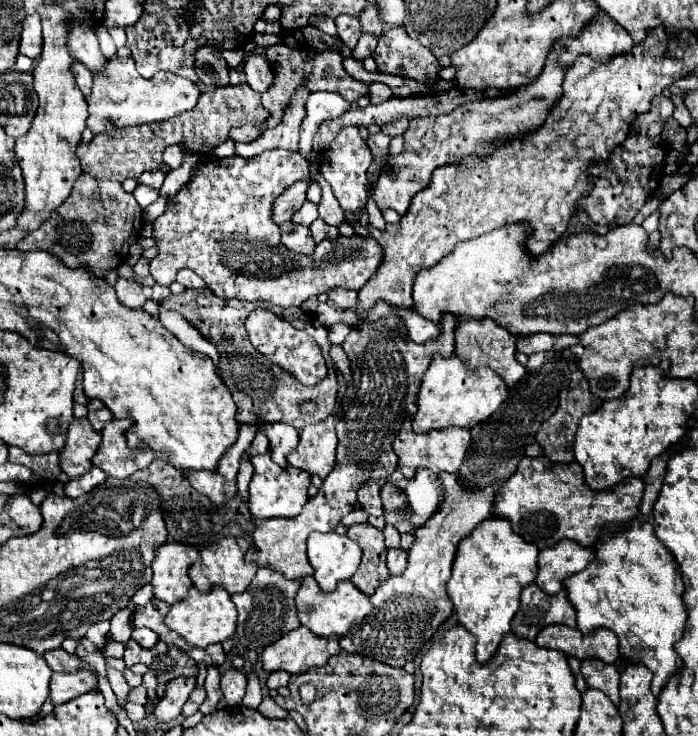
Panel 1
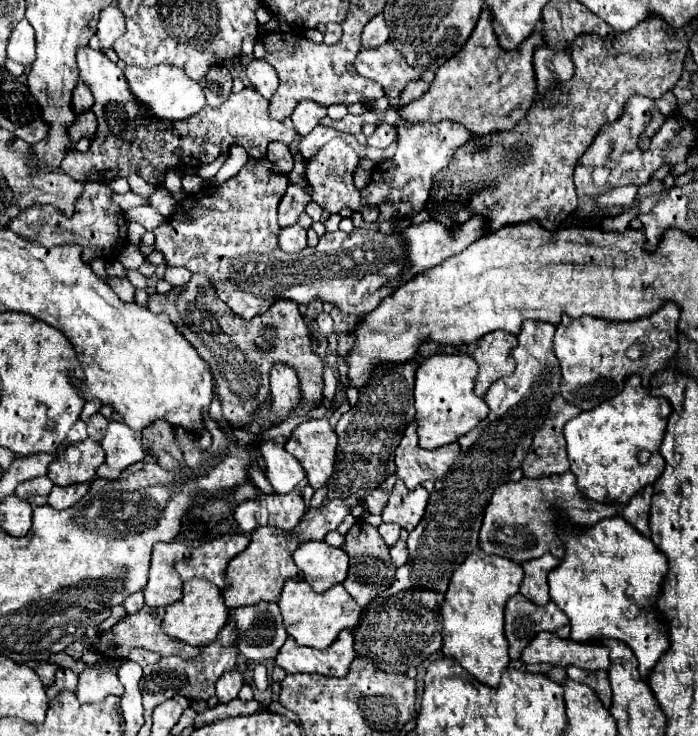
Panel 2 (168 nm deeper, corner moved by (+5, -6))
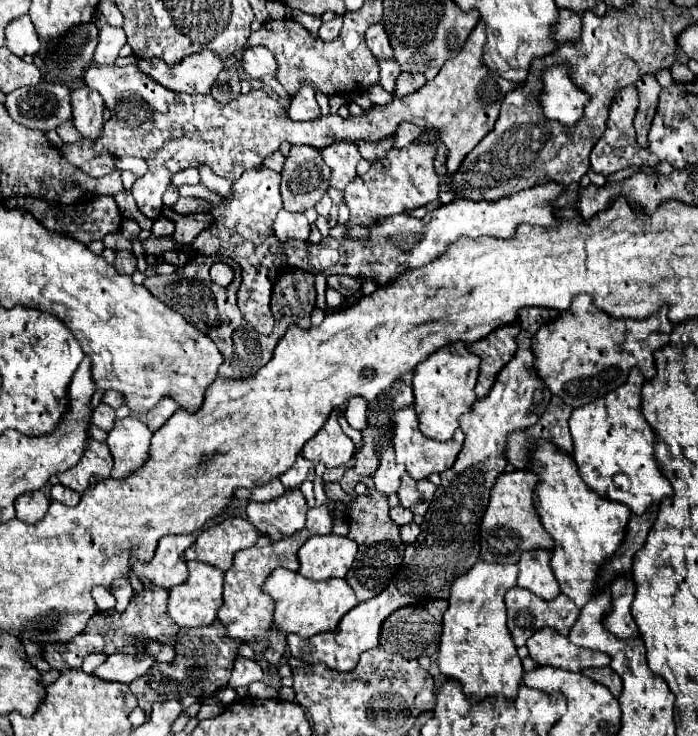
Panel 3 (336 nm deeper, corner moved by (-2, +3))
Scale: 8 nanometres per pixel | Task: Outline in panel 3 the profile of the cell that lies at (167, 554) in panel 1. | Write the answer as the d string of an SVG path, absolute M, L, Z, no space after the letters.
M167 535L159 539L151 561L131 559L133 571L147 585L163 585L165 589L187 581L187 563L183 551L195 541L193 535Z

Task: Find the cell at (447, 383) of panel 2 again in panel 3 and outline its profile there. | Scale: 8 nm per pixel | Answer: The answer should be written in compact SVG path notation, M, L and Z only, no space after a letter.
M451 343L429 355L419 367L413 371L413 395L415 395L415 413L419 421L419 431L431 439L447 441L453 437L459 427L459 417L471 411L477 395L473 391L477 373L479 373L479 357L473 355L465 343Z

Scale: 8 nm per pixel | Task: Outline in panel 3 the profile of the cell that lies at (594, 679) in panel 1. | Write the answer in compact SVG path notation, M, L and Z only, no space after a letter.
M599 667L599 669L583 669L583 675L593 679L599 685L605 685L613 697L621 695L621 677L611 667Z

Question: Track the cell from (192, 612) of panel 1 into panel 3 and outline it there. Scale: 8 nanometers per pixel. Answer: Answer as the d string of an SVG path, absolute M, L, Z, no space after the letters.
M189 561L189 579L179 587L169 589L169 615L179 627L205 627L217 619L217 611L223 603L223 571L207 563Z

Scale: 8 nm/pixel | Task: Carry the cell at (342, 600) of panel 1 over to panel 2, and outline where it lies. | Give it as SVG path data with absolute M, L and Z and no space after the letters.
M288 580L282 588L278 606L282 610L286 632L300 646L312 646L312 648L328 648L342 630L354 628L362 616L362 608L356 604L356 600L352 600L352 596L348 596L348 592L342 588L342 584L336 584L330 590L316 594L308 586L308 582Z

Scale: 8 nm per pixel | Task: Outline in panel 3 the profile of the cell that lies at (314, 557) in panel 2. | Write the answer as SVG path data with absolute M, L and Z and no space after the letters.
M339 535L309 537L297 551L299 573L313 581L345 577L357 555L357 543Z

